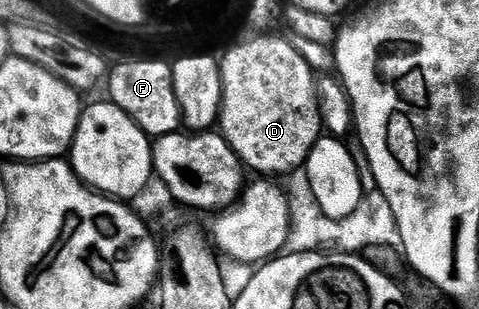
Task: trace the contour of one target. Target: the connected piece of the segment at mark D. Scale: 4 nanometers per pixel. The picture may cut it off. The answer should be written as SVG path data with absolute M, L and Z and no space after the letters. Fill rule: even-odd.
M262 36L259 41L241 46L229 56L223 54L219 71L223 81L223 109L219 111L218 125L244 167L248 171L256 170L259 173L256 175L259 176L287 176L291 171L302 167L310 150L325 130L315 96L316 77L309 63L283 36L271 43Z

